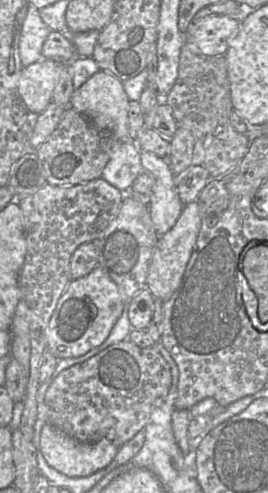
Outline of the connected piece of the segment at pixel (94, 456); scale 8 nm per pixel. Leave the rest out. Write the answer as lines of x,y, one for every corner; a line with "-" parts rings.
46,423
40,449
47,463
69,477
86,477
107,467
118,447
110,441
81,442
56,426

